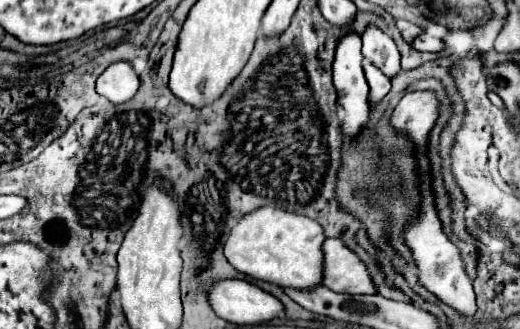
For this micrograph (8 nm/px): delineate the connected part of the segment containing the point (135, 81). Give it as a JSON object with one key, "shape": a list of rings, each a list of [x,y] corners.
{"shape":[[[117,61],[111,63],[97,79],[97,93],[113,101],[115,105],[129,101],[139,89],[139,77],[131,63]]]}

